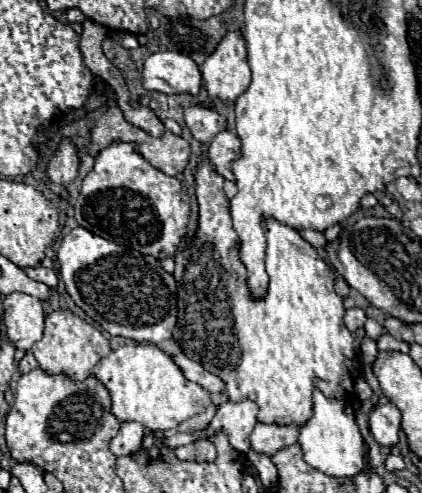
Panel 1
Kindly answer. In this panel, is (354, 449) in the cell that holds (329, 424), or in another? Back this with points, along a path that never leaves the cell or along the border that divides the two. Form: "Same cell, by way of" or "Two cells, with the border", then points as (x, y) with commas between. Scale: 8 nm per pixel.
Same cell, by way of (348, 433)

